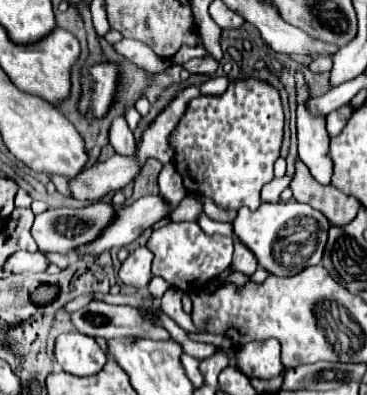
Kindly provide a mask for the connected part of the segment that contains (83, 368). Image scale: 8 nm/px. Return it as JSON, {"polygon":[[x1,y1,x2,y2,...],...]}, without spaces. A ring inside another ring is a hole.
{"polygon":[[63,333,55,339,55,361,63,371,79,377,95,375,103,369,107,355,95,343,93,337,81,333]]}

